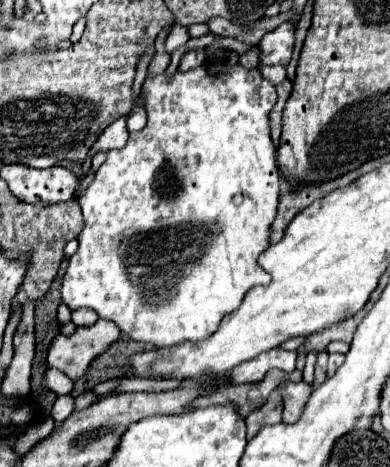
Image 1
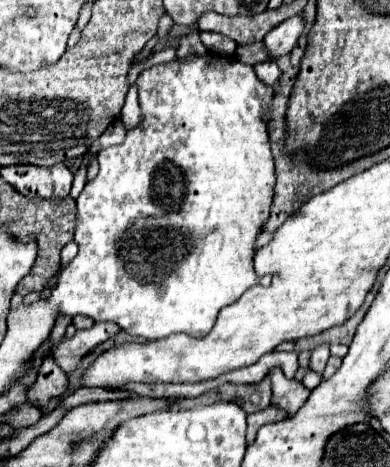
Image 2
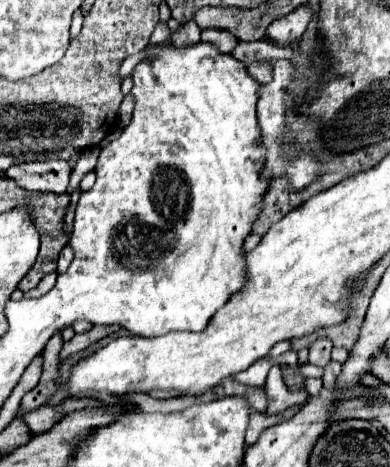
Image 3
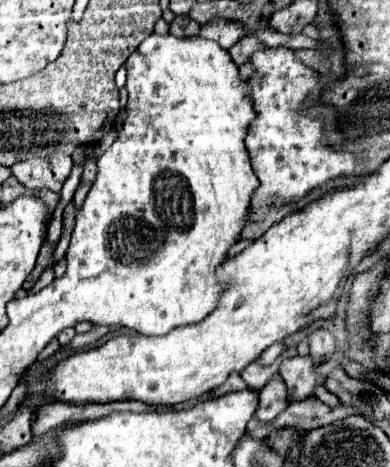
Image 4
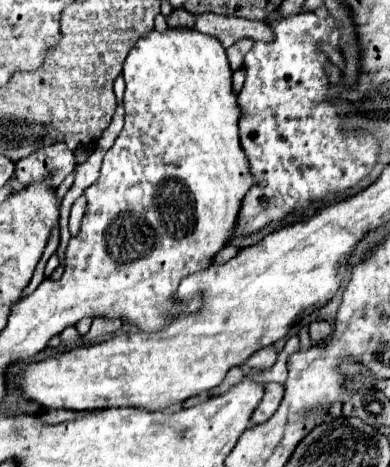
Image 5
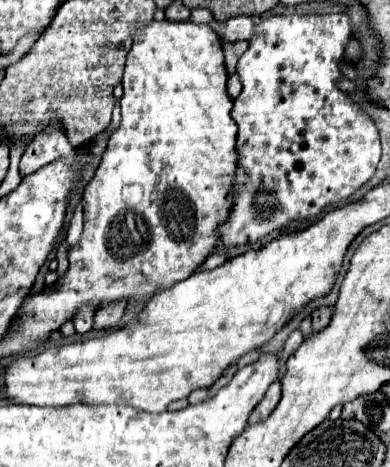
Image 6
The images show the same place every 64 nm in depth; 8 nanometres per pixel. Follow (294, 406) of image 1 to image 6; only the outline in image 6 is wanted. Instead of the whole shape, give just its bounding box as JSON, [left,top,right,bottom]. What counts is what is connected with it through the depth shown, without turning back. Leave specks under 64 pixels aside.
[248,382,280,424]

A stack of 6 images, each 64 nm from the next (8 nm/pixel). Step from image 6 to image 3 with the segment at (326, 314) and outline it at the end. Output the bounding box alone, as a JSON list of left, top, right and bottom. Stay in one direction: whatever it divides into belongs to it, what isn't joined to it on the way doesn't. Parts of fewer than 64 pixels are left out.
[310,338,332,366]

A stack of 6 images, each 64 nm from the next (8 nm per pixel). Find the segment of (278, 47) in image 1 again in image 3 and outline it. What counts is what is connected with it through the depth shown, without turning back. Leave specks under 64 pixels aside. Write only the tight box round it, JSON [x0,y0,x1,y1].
[266,4,314,44]

